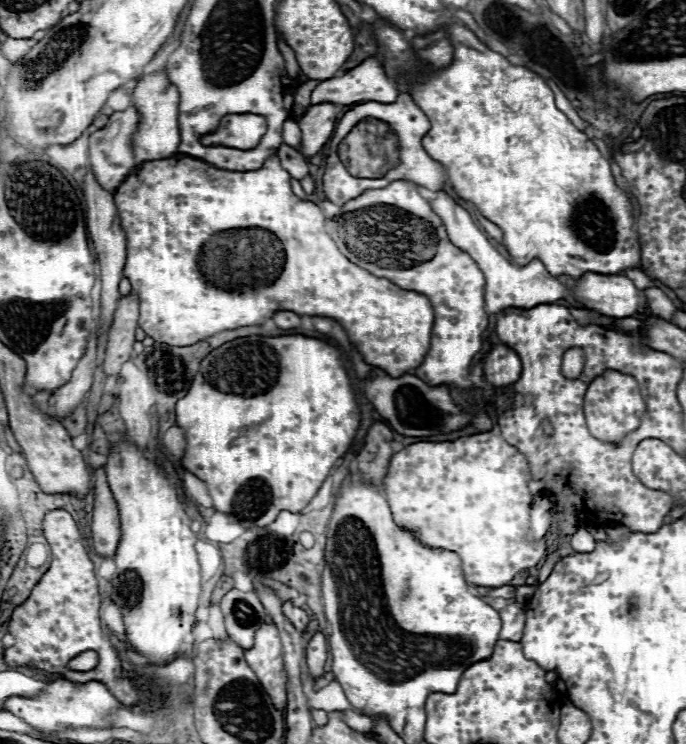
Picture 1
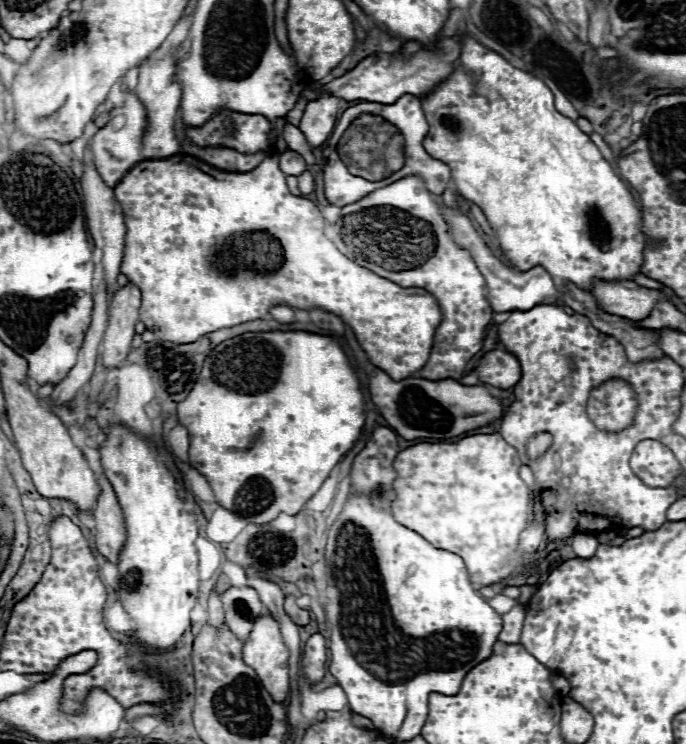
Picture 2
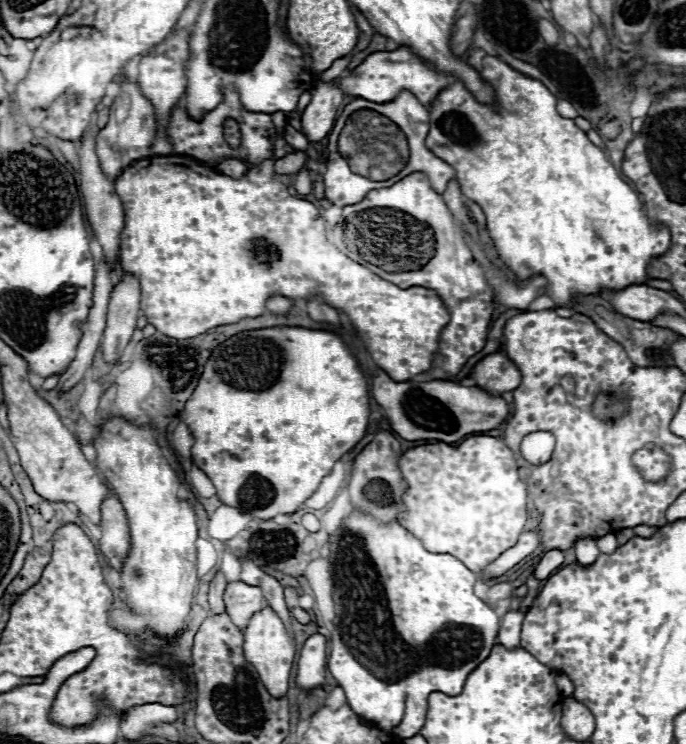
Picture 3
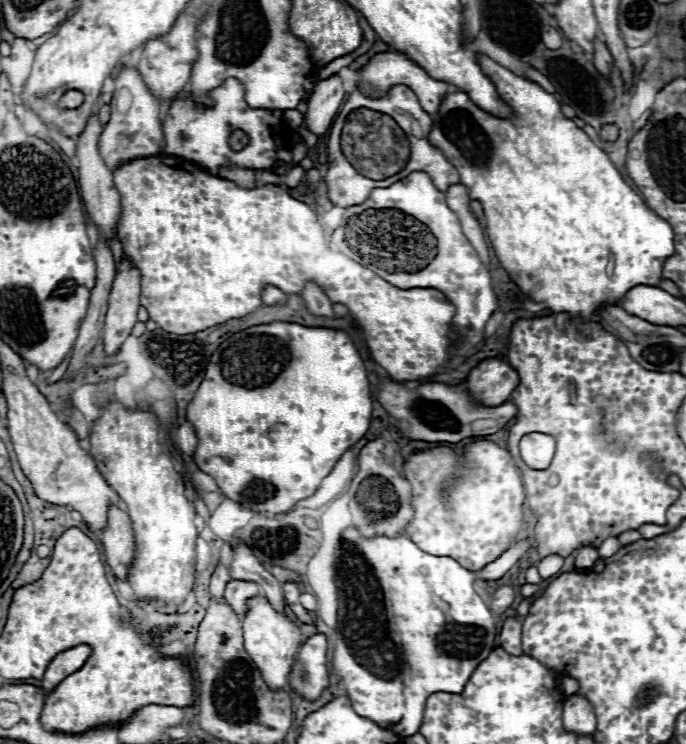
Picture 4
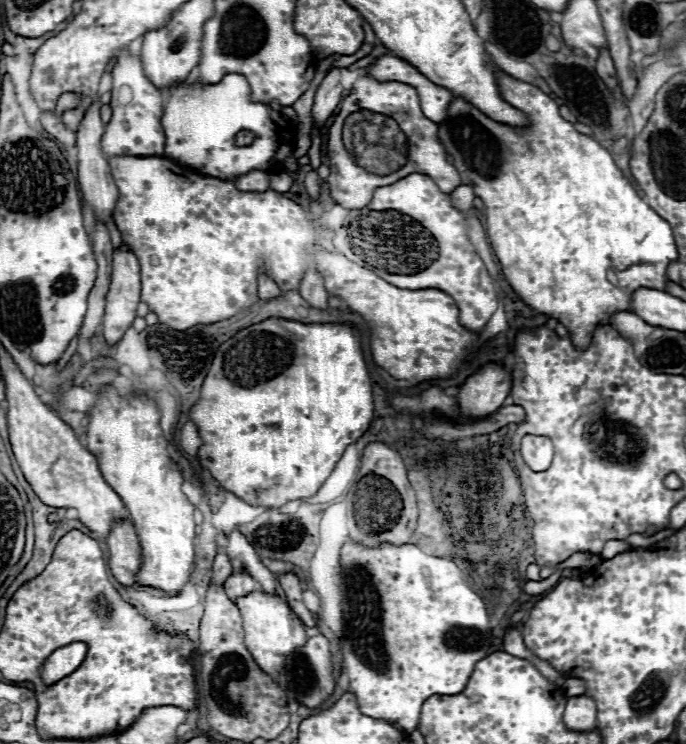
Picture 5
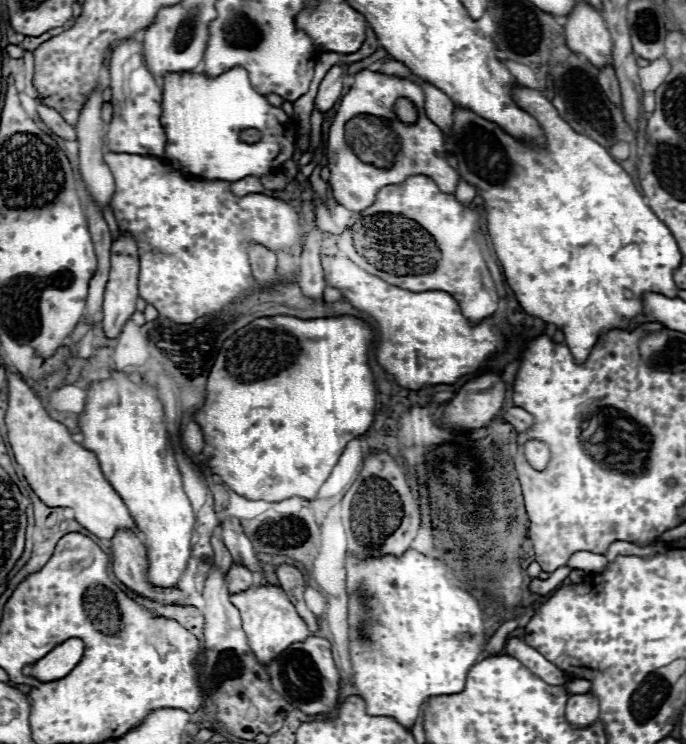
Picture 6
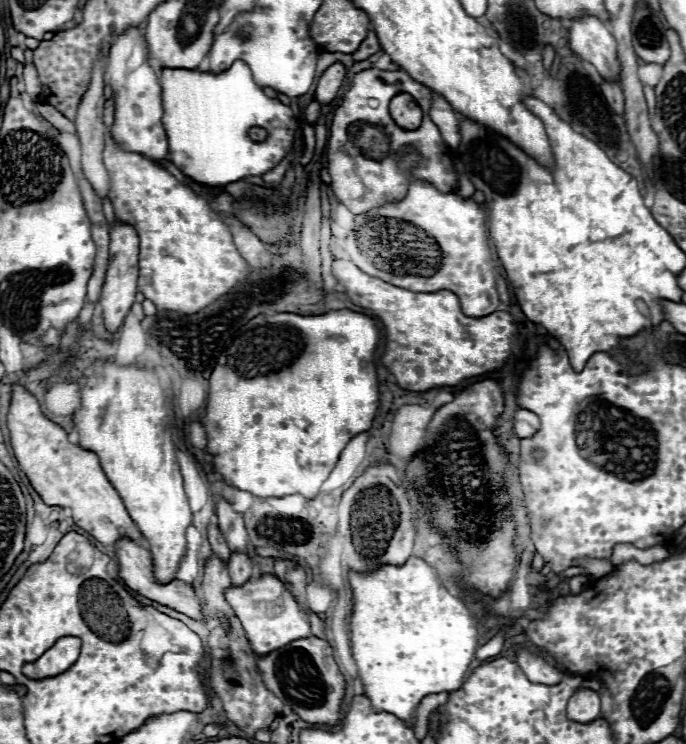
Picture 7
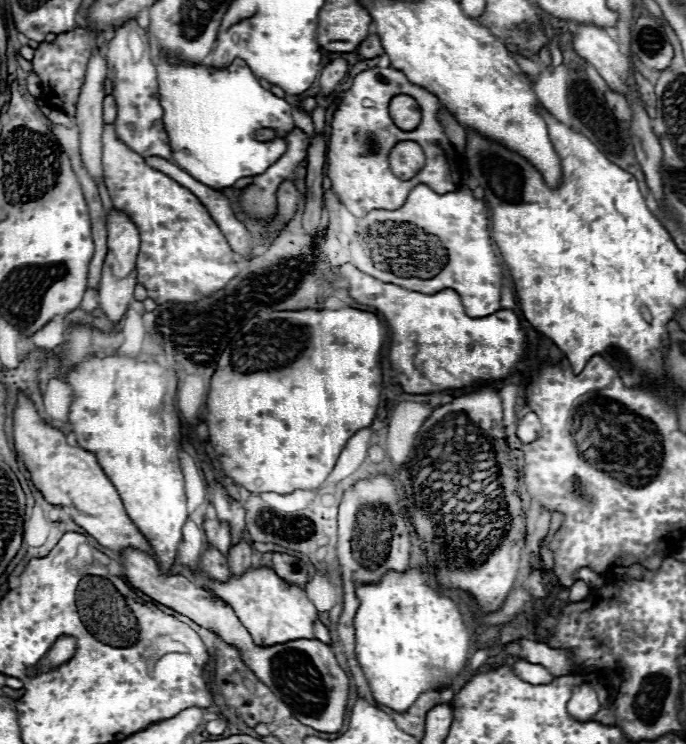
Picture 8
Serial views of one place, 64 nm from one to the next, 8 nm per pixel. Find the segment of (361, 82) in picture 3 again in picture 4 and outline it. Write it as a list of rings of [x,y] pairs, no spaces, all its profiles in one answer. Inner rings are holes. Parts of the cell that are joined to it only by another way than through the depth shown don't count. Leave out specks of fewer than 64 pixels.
[[[380,52],[380,54],[374,54],[374,56],[368,60],[368,64],[358,70],[358,74],[360,74],[360,78],[358,78],[358,82],[356,82],[356,88],[358,88],[362,94],[366,94],[366,96],[370,96],[370,98],[382,98],[382,96],[386,96],[386,94],[390,92],[392,86],[404,84],[404,86],[408,86],[408,88],[418,96],[422,108],[424,108],[428,114],[436,114],[440,102],[444,100],[444,96],[456,90],[452,84],[428,76],[416,62],[412,62],[412,60],[410,60],[406,54],[402,54],[402,52]]]

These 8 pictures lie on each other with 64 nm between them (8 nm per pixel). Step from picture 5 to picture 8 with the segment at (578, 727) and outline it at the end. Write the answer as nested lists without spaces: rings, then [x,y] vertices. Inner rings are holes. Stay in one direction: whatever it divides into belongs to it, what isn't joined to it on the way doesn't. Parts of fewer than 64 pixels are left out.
[[[580,684],[572,690],[572,698],[568,702],[568,714],[576,720],[592,720],[592,716],[600,710],[600,702],[596,692],[588,684]]]

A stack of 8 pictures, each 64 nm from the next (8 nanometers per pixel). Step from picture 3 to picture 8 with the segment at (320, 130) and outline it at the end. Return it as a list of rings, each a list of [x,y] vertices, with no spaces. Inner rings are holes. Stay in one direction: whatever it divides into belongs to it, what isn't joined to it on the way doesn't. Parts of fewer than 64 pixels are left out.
[[[342,58],[326,64],[320,74],[320,94],[322,96],[332,94],[334,88],[338,86],[338,82],[346,76],[346,70],[348,70],[348,66],[346,66],[346,60],[342,60]]]

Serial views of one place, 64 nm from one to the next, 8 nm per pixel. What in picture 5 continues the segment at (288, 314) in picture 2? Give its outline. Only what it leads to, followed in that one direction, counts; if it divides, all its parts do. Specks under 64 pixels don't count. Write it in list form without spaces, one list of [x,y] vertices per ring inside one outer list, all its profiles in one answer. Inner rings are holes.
[[[262,274],[258,278],[258,294],[262,300],[274,300],[274,296],[282,296],[282,290],[268,276]]]

